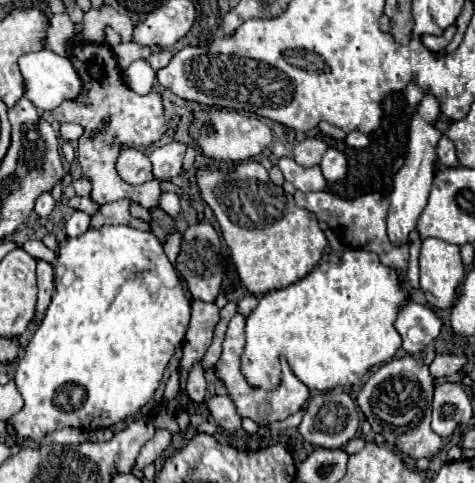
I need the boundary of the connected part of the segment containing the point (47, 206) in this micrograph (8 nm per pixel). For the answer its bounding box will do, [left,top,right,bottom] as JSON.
[34,192,54,218]

